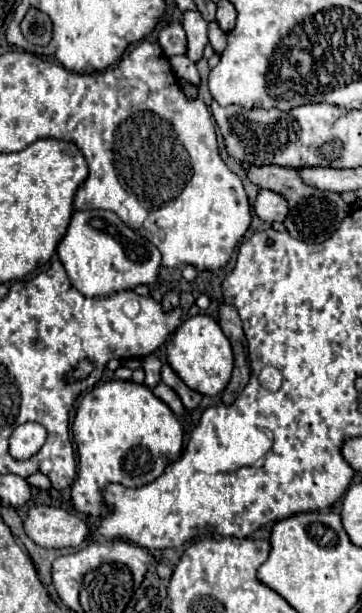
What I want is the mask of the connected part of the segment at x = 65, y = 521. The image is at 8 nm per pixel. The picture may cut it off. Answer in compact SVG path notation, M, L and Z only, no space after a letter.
M31 506L23 518L27 536L43 548L67 548L79 546L89 536L89 526L77 516L53 508L53 506Z

